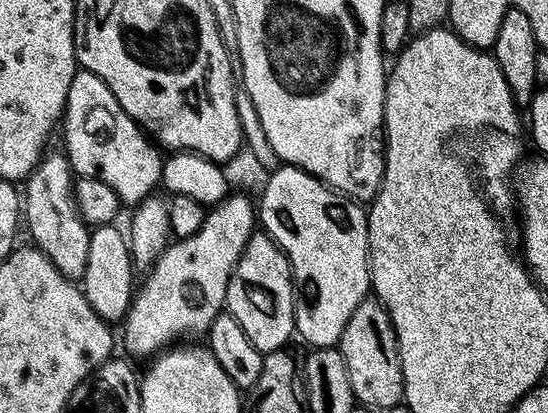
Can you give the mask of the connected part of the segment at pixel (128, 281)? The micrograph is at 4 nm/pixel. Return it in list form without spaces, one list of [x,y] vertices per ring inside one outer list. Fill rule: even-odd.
[[[115,223],[97,225],[90,230],[89,255],[81,280],[81,288],[89,307],[93,307],[99,318],[108,323],[119,323],[126,318],[137,288],[137,269],[133,264],[131,246],[124,230],[122,233],[117,226]]]

